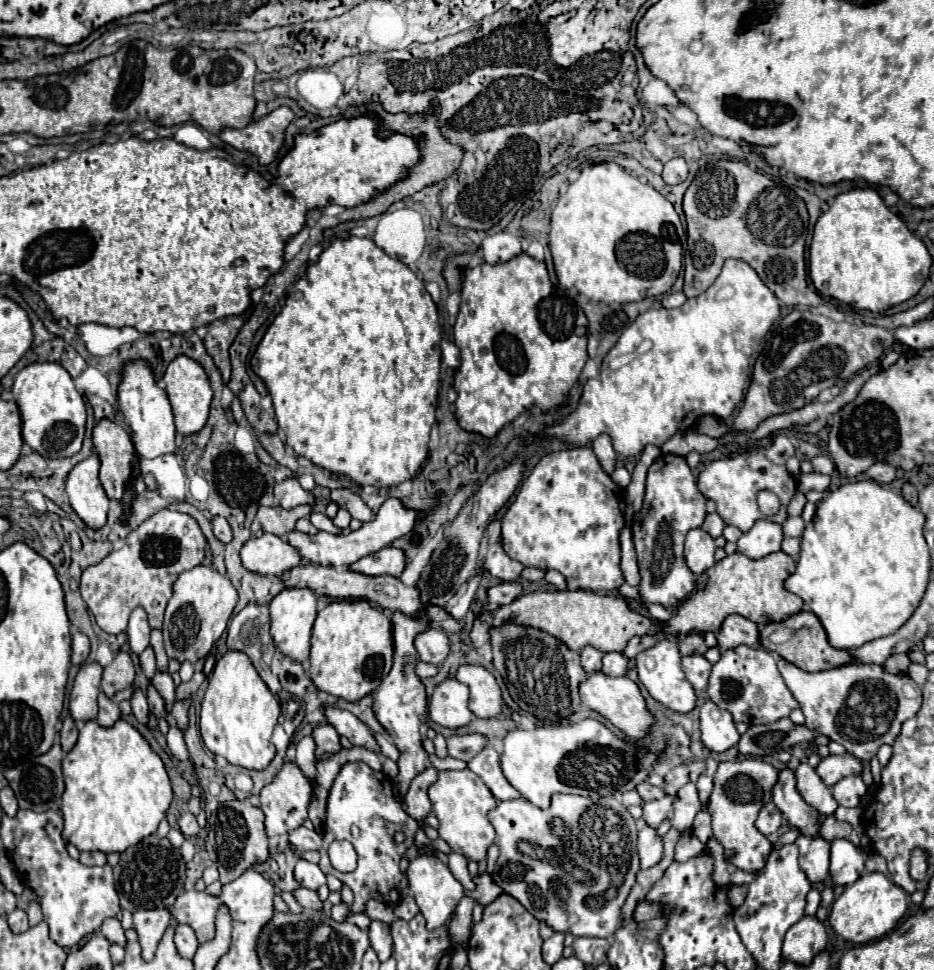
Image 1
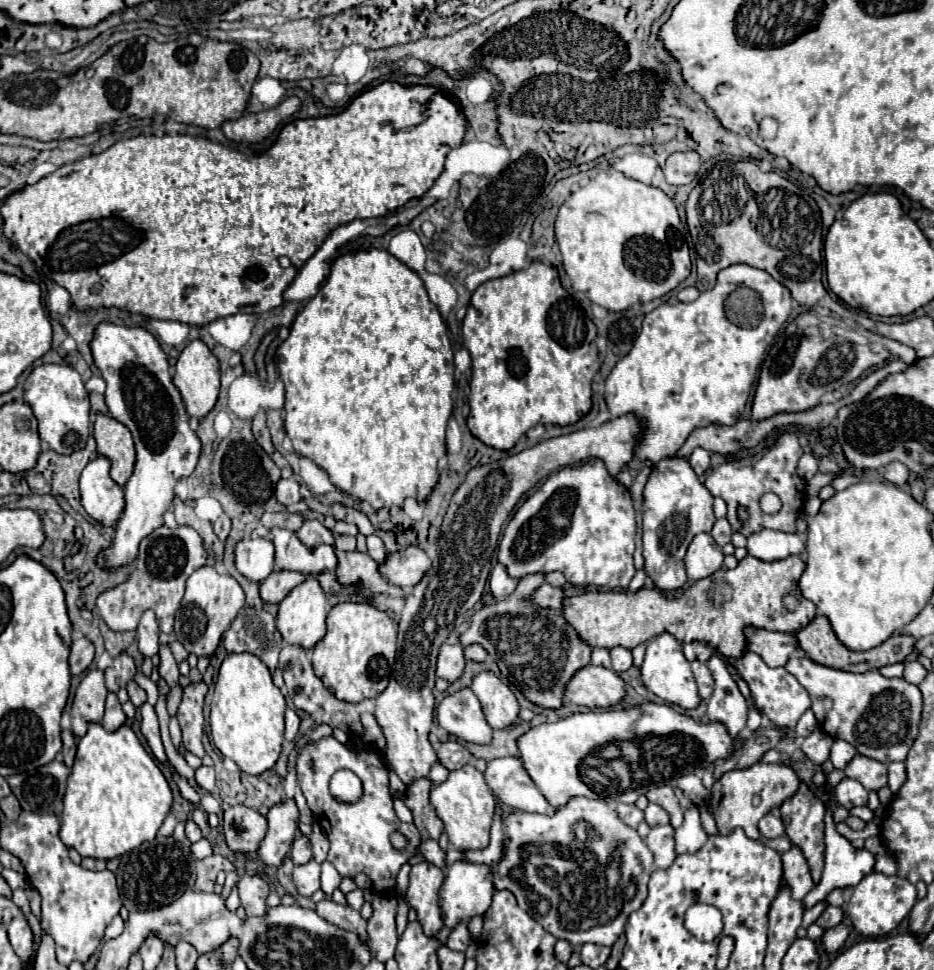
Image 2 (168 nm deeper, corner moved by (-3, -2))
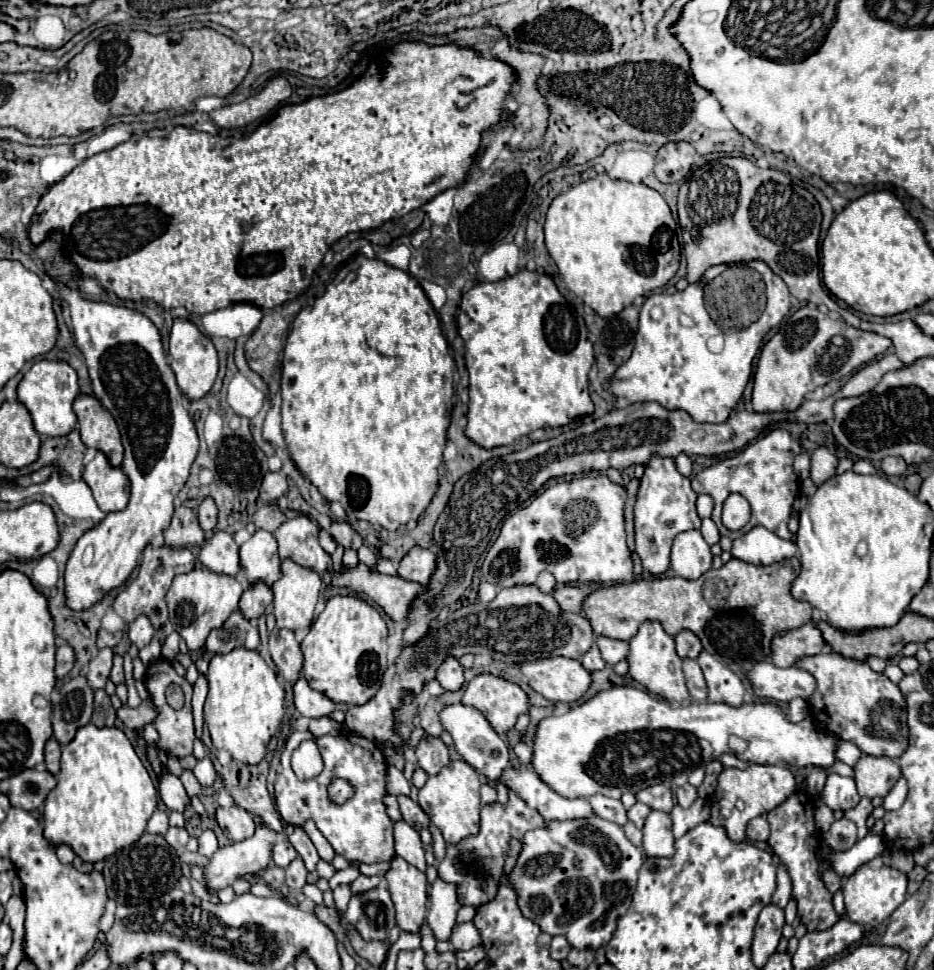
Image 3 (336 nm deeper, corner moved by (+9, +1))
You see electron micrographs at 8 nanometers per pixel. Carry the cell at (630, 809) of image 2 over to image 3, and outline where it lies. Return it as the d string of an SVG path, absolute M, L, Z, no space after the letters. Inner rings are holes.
M591 795L589 803L591 803L593 811L599 817L603 817L607 821L613 821L613 823L617 823L621 827L627 823L627 811L625 811L625 807L623 807L621 801L605 797L605 795Z

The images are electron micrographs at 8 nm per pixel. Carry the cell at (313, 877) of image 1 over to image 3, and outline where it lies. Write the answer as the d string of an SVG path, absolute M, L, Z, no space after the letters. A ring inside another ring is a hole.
M301 857L291 861L291 865L285 869L285 879L287 879L289 889L293 889L293 891L303 889L303 885L307 883L307 869L305 869Z

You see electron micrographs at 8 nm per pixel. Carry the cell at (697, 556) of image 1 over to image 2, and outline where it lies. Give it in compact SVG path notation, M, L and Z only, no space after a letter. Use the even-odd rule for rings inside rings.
M697 534L689 544L685 556L687 578L691 582L697 582L701 578L711 576L721 566L723 566L721 546L709 534Z

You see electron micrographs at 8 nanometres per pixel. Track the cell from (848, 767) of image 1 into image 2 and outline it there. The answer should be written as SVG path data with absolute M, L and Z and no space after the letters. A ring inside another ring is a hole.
M859 754L845 768L845 776L861 782L867 790L877 792L877 790L887 786L887 764Z

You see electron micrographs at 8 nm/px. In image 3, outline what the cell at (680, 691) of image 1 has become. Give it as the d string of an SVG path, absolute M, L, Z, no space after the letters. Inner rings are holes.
M645 621L639 627L639 633L631 639L629 643L629 655L627 655L627 663L629 663L629 675L641 683L647 691L667 699L667 701L685 701L689 697L689 691L685 687L685 677L681 673L681 659L675 653L675 643L673 637L667 635L661 627L659 621Z

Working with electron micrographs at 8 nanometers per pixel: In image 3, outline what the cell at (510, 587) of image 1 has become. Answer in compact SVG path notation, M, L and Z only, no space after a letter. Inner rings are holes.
M557 585L551 595L555 597L555 601L563 611L573 611L573 613L581 611L581 603L585 599L585 593L573 585Z

